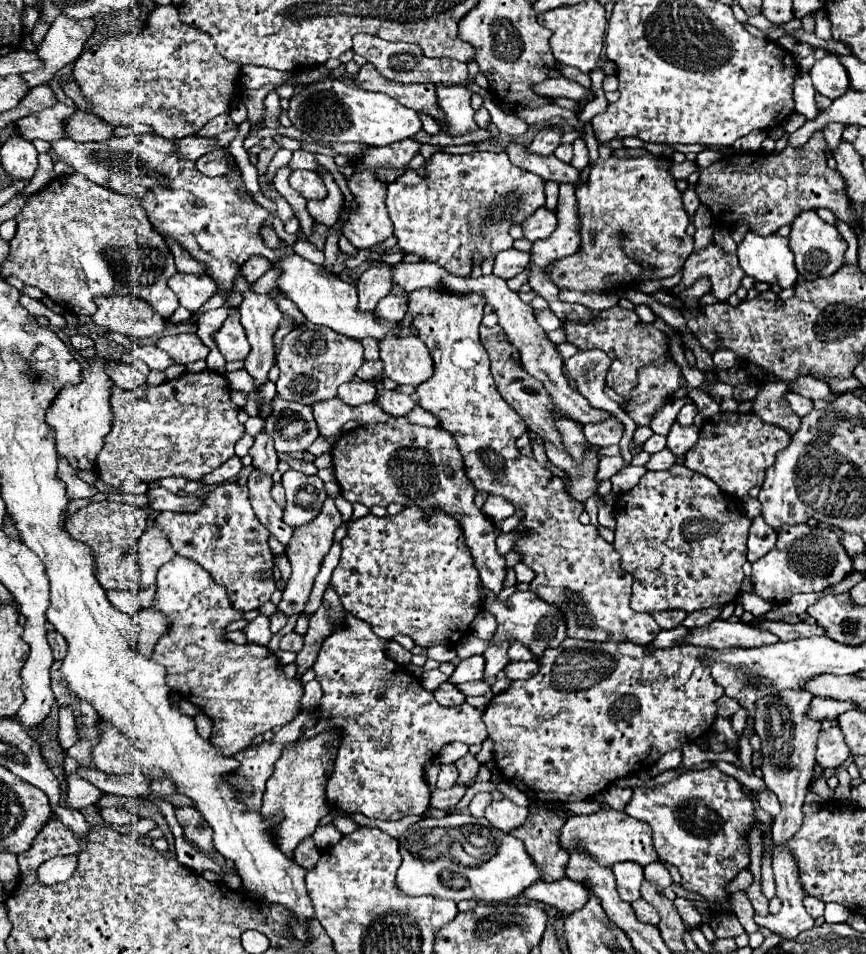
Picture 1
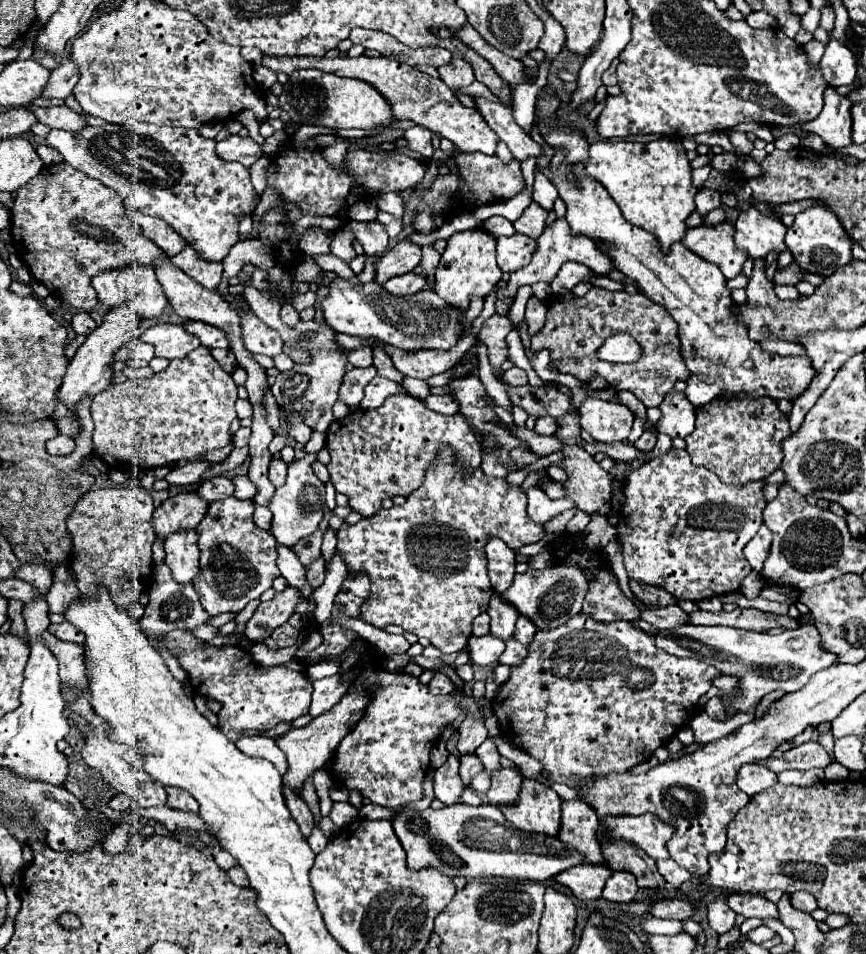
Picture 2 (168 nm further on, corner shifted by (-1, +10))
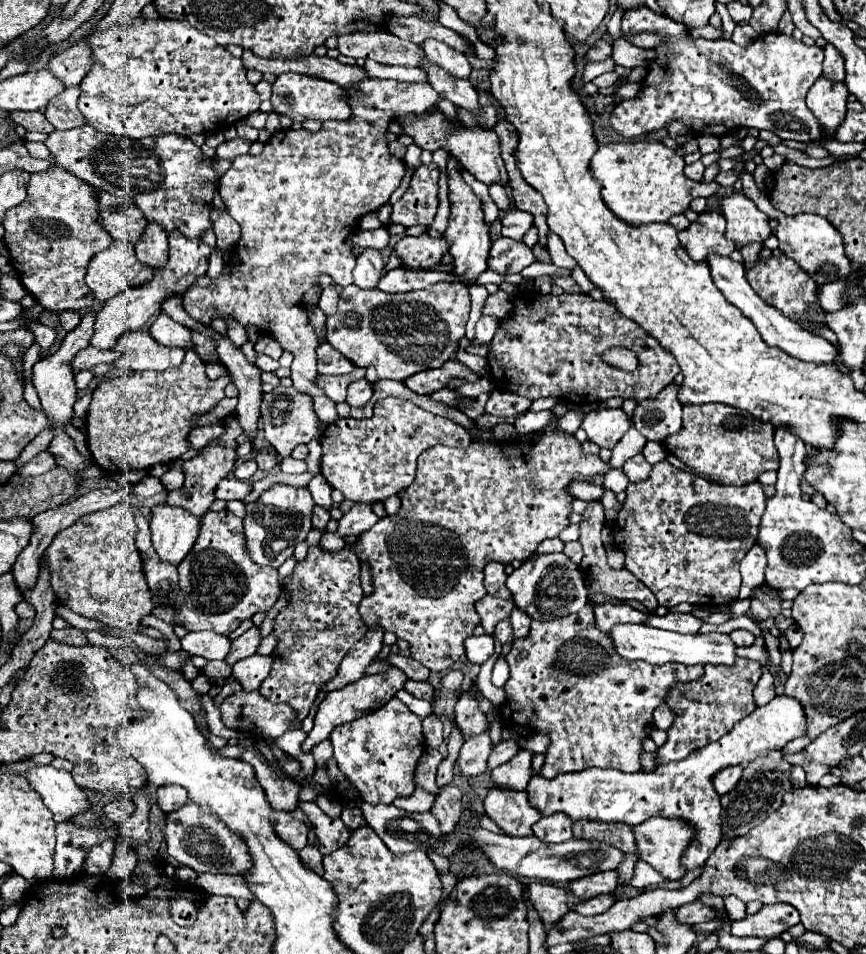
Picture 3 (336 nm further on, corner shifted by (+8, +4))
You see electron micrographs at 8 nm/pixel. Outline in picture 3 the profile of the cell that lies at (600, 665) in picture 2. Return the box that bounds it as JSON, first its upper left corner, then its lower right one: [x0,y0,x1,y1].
[499,606,703,778]

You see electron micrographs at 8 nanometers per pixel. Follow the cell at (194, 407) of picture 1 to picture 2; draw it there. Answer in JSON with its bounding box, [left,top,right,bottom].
[92,346,238,470]

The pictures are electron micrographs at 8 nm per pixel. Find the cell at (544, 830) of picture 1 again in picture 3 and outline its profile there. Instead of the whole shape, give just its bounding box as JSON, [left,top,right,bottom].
[483,788,541,836]

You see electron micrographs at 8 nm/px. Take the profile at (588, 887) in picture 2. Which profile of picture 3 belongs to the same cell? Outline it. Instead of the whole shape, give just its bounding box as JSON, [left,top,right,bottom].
[569,872,617,900]

